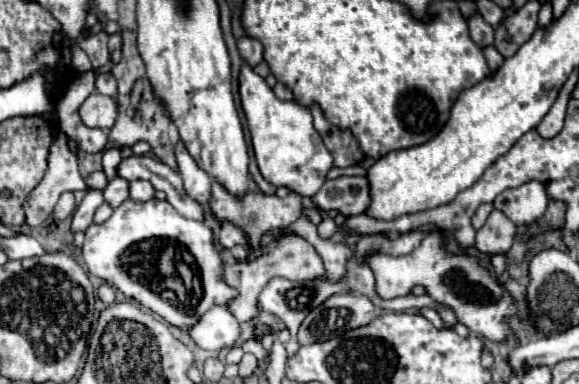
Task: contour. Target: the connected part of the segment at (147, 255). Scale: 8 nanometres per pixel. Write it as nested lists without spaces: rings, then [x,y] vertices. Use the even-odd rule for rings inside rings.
[[[126,199],[120,207],[114,209],[110,219],[106,219],[100,225],[90,225],[90,229],[86,231],[82,253],[84,263],[92,275],[124,291],[126,297],[158,313],[162,319],[166,319],[170,325],[178,329],[194,327],[194,323],[198,323],[208,309],[212,309],[214,305],[228,305],[232,299],[238,297],[238,291],[224,283],[224,263],[220,251],[214,245],[212,229],[198,221],[186,221],[168,201],[150,199],[146,203],[136,203],[132,199]],[[182,247],[186,247],[194,255],[192,265],[182,263]]]

